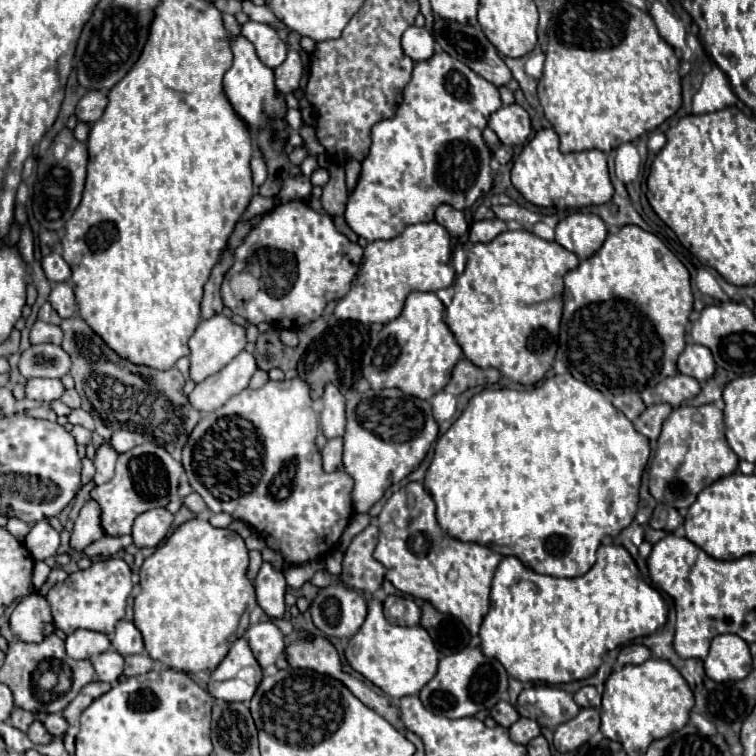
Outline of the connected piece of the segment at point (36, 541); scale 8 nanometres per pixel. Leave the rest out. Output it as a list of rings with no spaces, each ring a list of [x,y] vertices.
[[[37,522],[25,538],[25,548],[35,560],[45,560],[57,554],[59,532],[49,526],[49,522]]]

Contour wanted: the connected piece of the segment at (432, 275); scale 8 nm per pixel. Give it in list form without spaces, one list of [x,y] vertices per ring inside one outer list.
[[[437,222],[413,224],[413,226],[407,226],[405,232],[393,240],[369,242],[364,248],[363,262],[357,272],[357,278],[353,280],[349,294],[337,302],[335,316],[339,320],[357,320],[363,324],[373,324],[373,322],[387,324],[399,316],[409,292],[413,292],[413,290],[437,292],[437,290],[453,284],[455,270],[453,270],[453,266],[449,266],[449,260],[451,260],[451,236]]]

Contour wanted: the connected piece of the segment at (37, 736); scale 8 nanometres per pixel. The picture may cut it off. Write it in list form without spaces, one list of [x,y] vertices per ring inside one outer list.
[[[35,720],[35,722],[31,724],[27,736],[29,736],[29,740],[31,740],[33,744],[49,744],[49,742],[53,740],[53,736],[45,730],[45,726],[43,726],[41,720]]]

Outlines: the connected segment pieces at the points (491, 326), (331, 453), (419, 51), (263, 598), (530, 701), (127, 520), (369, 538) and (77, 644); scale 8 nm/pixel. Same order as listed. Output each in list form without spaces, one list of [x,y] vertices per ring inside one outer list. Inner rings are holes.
[[[527,230],[501,232],[487,244],[473,244],[467,250],[465,272],[455,282],[453,302],[447,306],[447,326],[467,360],[479,368],[497,368],[513,382],[533,386],[553,366],[557,352],[557,334],[561,324],[561,294],[563,276],[579,264],[573,252],[567,252],[557,242],[547,242]]]
[[[341,438],[327,440],[321,454],[323,454],[323,468],[327,472],[333,472],[341,464],[341,458],[343,458],[343,440]]]
[[[409,26],[401,38],[403,52],[415,62],[431,58],[433,56],[433,44],[435,44],[433,36],[427,32],[427,28],[419,28],[419,26]]]
[[[263,564],[255,582],[255,592],[257,592],[257,604],[263,608],[263,612],[269,618],[283,618],[285,614],[285,578],[281,572],[273,570],[271,564]]]
[[[533,686],[519,694],[517,710],[525,718],[537,720],[541,726],[557,728],[559,724],[577,716],[579,706],[573,694],[553,686]]]
[[[145,442],[129,452],[119,454],[113,480],[91,490],[91,498],[101,506],[101,526],[105,534],[107,536],[131,534],[133,520],[141,512],[151,508],[165,508],[171,496],[177,494],[181,474],[183,474],[181,462],[173,460],[165,448],[151,442]]]
[[[371,522],[349,544],[343,558],[343,574],[339,576],[339,580],[343,580],[347,586],[355,586],[363,592],[375,592],[381,586],[385,568],[373,558],[373,544],[377,544],[377,536],[377,524]]]
[[[77,630],[71,634],[65,642],[67,654],[75,660],[85,660],[91,658],[93,654],[107,652],[111,648],[109,636],[103,632],[93,632],[93,630]]]

